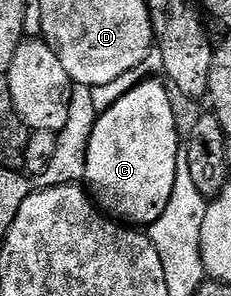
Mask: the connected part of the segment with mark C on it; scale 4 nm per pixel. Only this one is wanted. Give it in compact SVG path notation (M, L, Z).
M140 79L139 85L129 90L129 94L113 102L113 106L104 112L98 113L98 120L88 142L83 180L91 183L89 192L94 203L108 217L131 226L150 226L157 222L157 218L161 218L161 214L165 214L165 206L169 206L177 178L177 162L181 159L181 132L175 129L172 93L167 93L163 89L164 81L159 80Z

